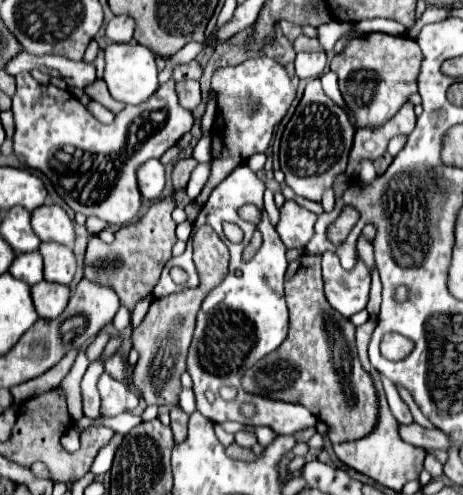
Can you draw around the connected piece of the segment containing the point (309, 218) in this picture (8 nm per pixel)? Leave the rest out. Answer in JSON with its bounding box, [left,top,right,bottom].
[277,200,317,248]

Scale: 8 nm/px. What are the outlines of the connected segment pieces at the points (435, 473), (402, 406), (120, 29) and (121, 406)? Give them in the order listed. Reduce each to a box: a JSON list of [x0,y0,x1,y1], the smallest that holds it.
[[425,454,443,478],[380,374,414,424],[107,16,135,42],[99,372,137,416]]

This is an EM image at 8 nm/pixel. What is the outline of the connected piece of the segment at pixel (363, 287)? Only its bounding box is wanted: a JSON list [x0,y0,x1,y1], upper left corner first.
[323,252,371,318]

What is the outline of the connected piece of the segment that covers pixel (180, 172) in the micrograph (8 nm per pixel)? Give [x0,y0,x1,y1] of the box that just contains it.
[171,158,197,192]

